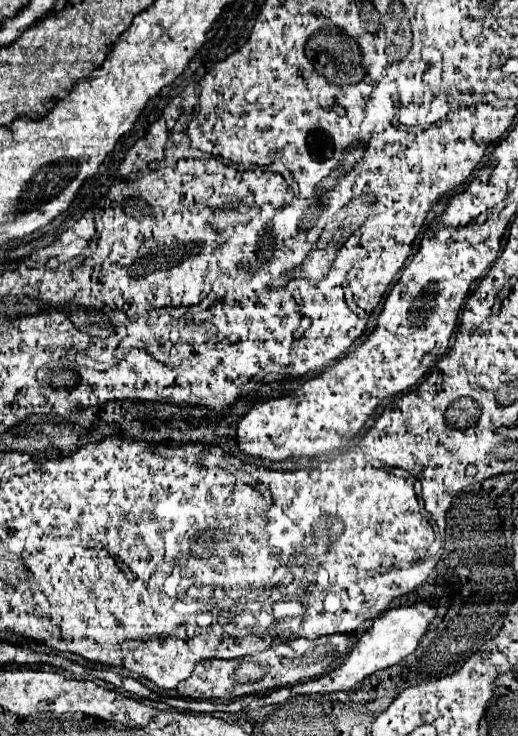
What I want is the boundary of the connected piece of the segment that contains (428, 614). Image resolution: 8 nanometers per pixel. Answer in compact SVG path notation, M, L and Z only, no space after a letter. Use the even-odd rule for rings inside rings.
M416 602L416 604L390 608L388 612L384 612L380 618L372 622L372 626L360 636L360 640L356 640L354 648L348 652L348 656L344 658L340 666L336 666L334 670L330 670L328 674L316 680L304 682L304 694L324 695L340 690L350 690L354 684L362 682L366 676L398 664L400 660L404 660L408 654L412 654L418 648L420 638L426 634L426 626L434 620L434 616L436 616L436 610L430 602Z

